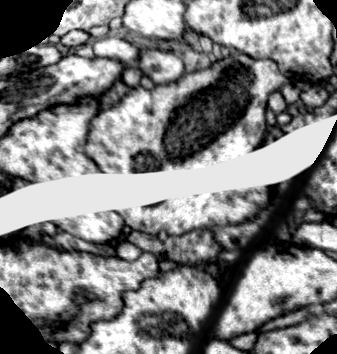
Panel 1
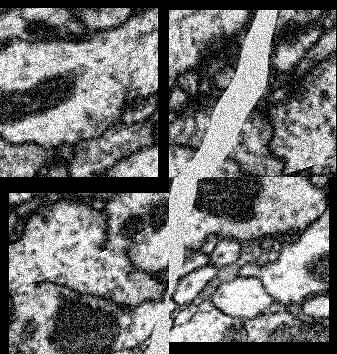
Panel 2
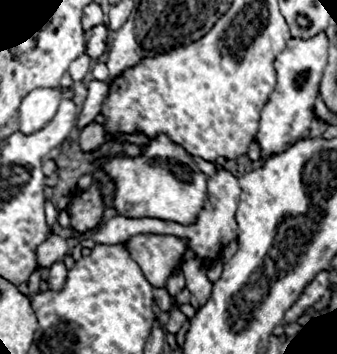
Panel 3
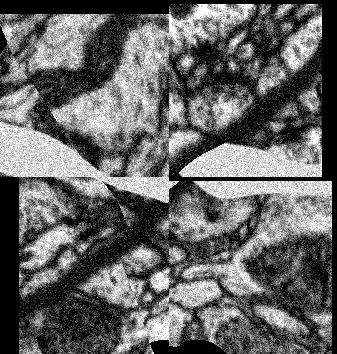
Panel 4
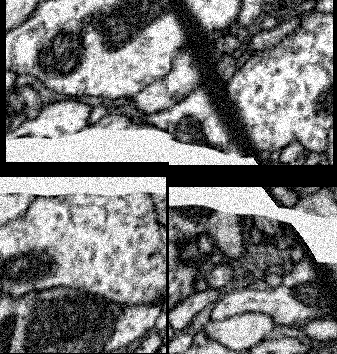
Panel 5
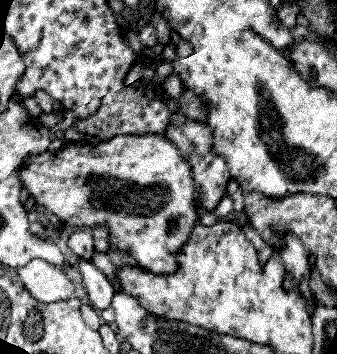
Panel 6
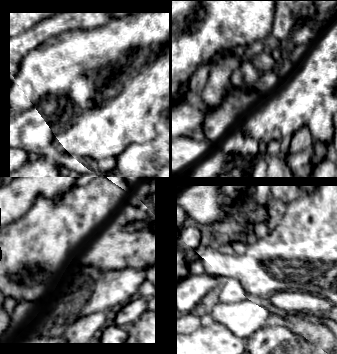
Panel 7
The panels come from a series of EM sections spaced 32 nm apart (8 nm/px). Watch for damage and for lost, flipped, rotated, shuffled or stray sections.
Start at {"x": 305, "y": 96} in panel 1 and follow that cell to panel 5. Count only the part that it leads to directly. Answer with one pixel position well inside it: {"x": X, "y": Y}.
{"x": 294, "y": 151}

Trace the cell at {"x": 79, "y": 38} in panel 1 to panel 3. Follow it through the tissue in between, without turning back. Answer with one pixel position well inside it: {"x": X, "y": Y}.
{"x": 94, "y": 47}

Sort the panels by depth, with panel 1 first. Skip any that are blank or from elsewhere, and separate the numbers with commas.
1, 2, 6, 4, 7, 5, 3

